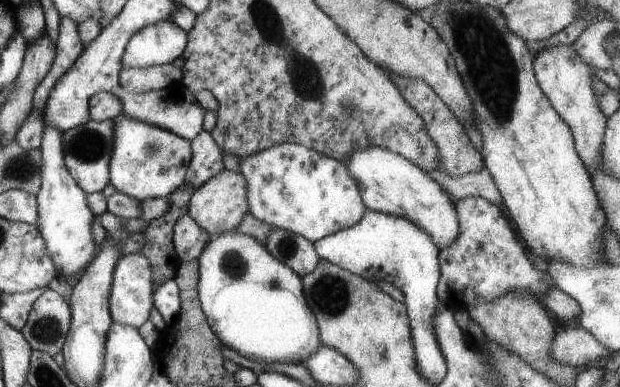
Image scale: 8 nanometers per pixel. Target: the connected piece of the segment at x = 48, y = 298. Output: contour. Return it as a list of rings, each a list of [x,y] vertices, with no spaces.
[[[47,288],[35,298],[27,314],[27,320],[24,326],[18,331],[32,350],[53,357],[54,354],[57,354],[62,349],[66,334],[68,333],[70,318],[70,306],[65,302],[65,298],[62,298],[57,292]]]

